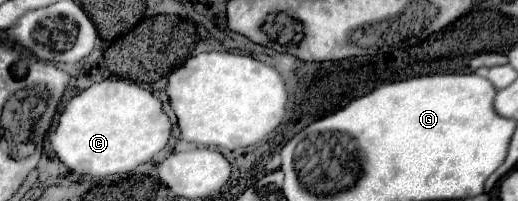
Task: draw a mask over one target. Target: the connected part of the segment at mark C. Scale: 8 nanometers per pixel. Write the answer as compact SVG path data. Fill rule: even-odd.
M103 80L97 82L83 92L75 94L67 104L65 110L59 116L57 128L49 132L49 142L55 152L55 156L73 172L87 174L87 176L111 176L111 174L123 174L139 164L145 164L163 150L171 136L171 122L167 114L161 108L161 102L145 88L127 82L127 80Z

